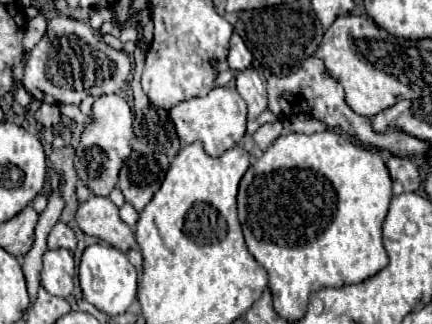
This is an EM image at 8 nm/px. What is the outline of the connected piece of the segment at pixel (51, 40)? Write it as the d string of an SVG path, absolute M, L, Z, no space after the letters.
M57 16L49 20L47 34L27 54L23 86L39 102L81 104L81 100L89 96L89 88L93 88L93 96L121 92L129 76L131 76L131 60L123 50L113 50L111 46L107 46L87 22Z

